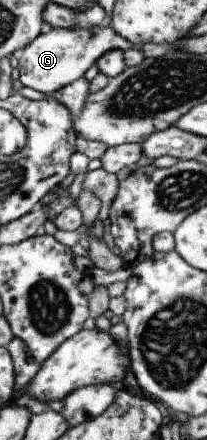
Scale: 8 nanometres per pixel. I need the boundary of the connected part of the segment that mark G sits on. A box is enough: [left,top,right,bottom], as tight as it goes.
[17,23,185,94]

